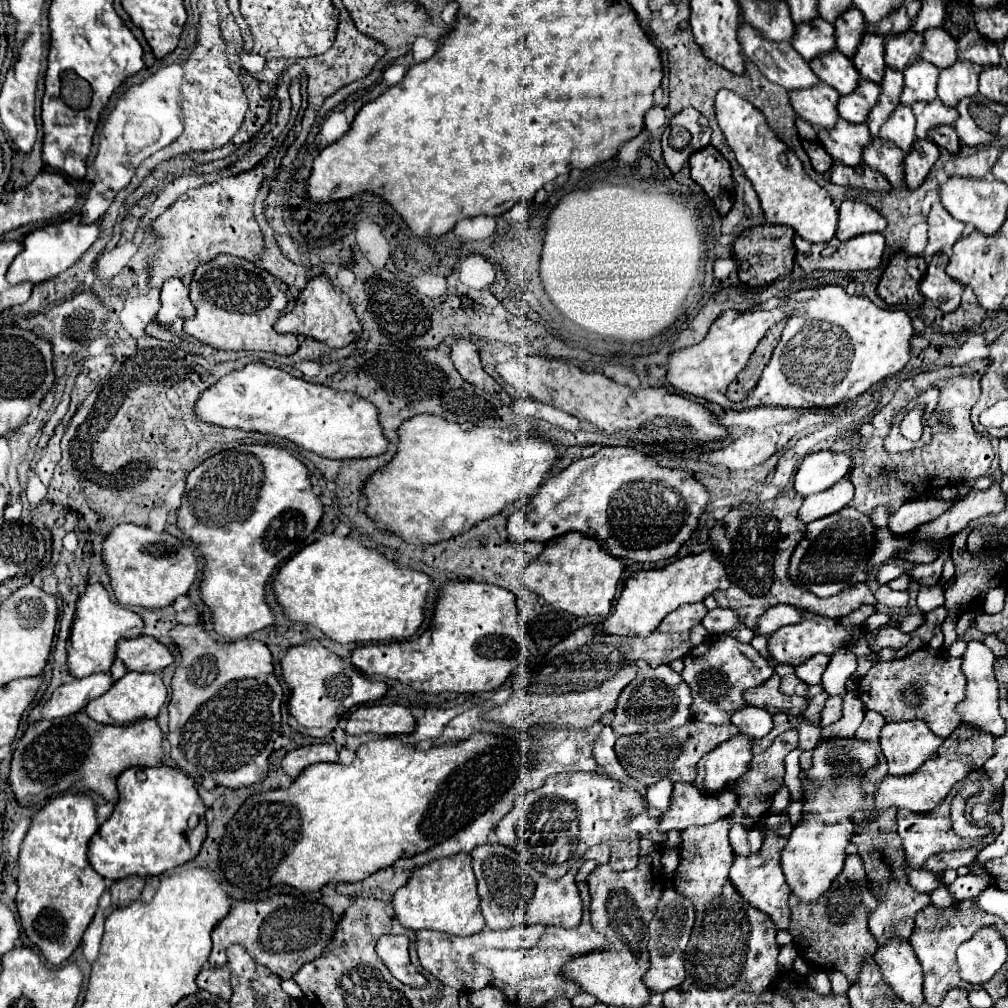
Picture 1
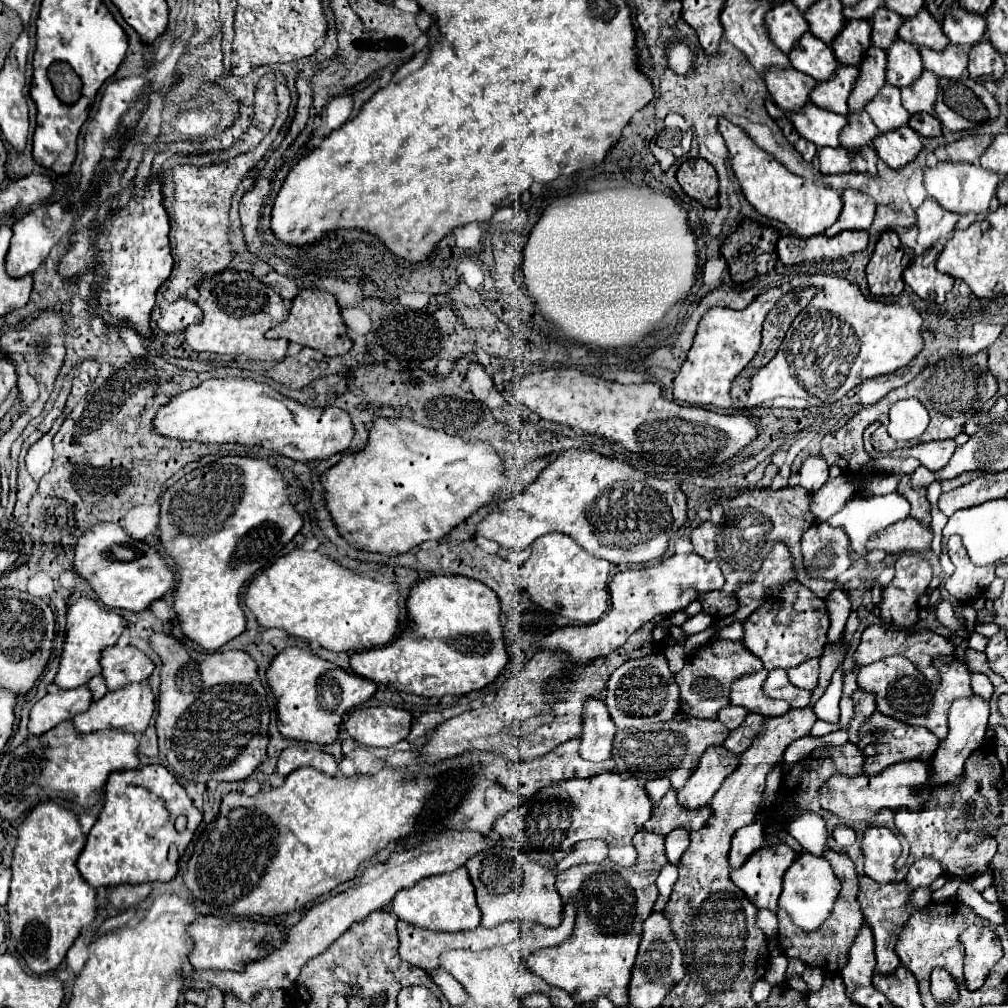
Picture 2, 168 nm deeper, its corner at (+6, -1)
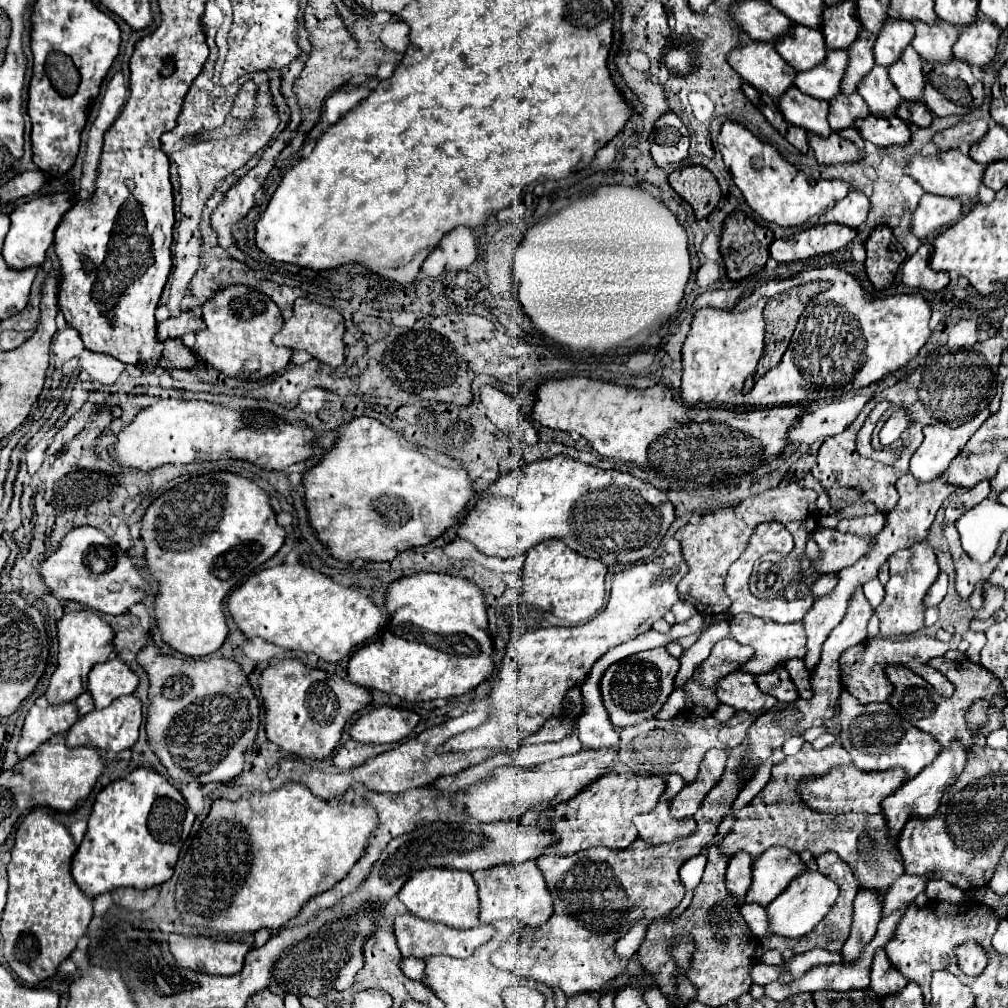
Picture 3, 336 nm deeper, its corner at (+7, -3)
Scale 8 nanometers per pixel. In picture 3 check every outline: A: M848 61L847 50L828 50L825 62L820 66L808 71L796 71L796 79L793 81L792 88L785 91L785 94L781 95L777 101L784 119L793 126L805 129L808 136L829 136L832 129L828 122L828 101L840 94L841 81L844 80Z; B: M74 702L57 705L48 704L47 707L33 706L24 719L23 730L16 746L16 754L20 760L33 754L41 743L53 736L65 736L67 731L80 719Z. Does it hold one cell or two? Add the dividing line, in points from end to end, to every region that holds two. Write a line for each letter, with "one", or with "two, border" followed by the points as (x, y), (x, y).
A: two, border (793, 86), (813, 97), (822, 98), (827, 101)
B: one

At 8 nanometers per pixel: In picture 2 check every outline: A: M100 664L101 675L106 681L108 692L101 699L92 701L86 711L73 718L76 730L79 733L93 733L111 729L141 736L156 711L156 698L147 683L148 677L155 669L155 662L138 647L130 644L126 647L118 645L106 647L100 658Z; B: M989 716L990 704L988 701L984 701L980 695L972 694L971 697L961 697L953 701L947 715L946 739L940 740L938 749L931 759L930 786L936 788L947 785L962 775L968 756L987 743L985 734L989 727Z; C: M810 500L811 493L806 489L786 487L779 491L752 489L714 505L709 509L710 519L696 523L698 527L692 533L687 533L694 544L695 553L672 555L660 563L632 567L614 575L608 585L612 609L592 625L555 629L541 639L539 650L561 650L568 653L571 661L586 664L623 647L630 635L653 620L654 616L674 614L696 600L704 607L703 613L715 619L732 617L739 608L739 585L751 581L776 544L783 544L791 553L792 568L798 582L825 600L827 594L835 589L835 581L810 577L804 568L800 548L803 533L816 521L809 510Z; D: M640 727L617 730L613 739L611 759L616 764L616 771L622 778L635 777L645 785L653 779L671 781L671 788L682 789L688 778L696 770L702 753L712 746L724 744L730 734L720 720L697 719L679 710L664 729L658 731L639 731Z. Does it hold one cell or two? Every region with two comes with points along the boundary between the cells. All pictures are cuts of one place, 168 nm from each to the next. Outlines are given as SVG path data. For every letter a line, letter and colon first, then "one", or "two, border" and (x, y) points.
A: two, border (146, 682), (129, 681), (120, 687), (108, 690)
B: one
C: two, border (695, 553), (708, 560), (714, 560), (724, 580), (720, 588), (706, 591), (696, 599)
D: one

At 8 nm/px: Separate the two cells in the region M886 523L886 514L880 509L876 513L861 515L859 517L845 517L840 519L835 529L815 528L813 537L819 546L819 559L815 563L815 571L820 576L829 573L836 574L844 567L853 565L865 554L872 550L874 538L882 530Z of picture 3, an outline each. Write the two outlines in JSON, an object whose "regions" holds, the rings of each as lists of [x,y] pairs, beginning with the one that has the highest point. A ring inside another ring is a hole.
{"regions":[[[[880,509],[876,513],[859,517],[840,519],[835,529],[841,533],[851,533],[861,538],[875,538],[886,523],[886,514]]],[[[815,528],[813,537],[821,551],[814,566],[820,576],[836,574],[844,567],[855,564],[872,550],[874,541],[874,538],[861,538],[830,528]]]]}

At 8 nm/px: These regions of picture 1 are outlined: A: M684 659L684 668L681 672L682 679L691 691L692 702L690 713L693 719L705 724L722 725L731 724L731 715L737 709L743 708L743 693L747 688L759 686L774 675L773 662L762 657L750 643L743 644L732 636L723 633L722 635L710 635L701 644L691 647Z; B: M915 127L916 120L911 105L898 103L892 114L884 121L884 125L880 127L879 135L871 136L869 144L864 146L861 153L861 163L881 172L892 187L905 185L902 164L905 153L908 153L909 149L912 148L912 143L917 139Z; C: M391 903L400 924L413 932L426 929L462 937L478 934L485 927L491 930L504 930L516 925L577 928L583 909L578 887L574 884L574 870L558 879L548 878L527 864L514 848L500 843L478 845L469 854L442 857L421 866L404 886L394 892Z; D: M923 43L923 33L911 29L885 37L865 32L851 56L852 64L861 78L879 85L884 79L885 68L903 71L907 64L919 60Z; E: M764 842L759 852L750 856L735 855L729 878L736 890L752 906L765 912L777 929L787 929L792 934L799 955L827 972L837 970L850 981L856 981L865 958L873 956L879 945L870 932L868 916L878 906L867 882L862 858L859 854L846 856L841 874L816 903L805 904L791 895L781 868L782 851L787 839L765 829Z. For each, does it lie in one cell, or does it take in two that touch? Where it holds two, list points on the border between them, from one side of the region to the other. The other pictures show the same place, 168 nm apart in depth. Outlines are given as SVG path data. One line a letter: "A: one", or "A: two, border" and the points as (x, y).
A: one
B: two, border (878, 135), (889, 138), (905, 152)
C: two, border (469, 853), (480, 902), (480, 911), (486, 926)
D: two, border (885, 37), (883, 59), (886, 67)
E: two, border (790, 894), (787, 899), (790, 912), (787, 928)

